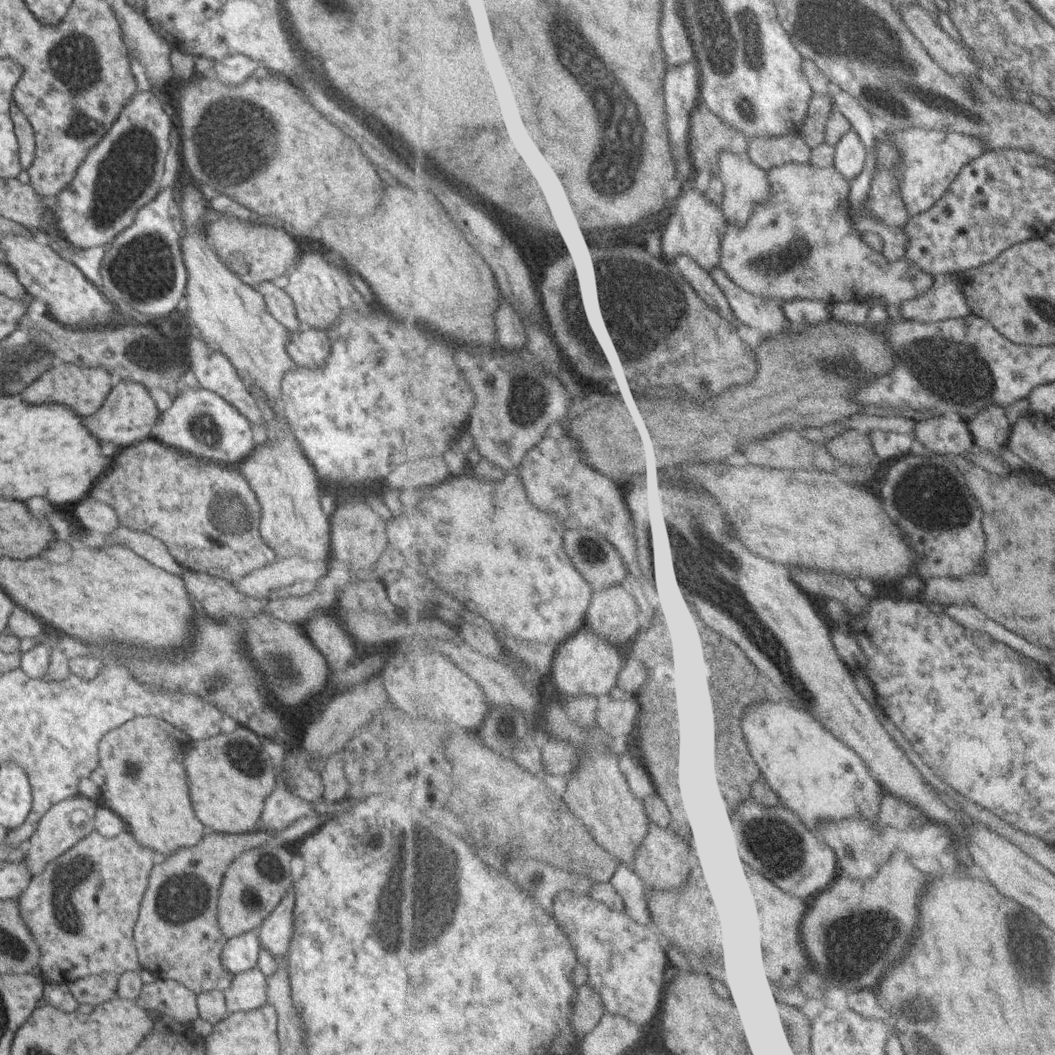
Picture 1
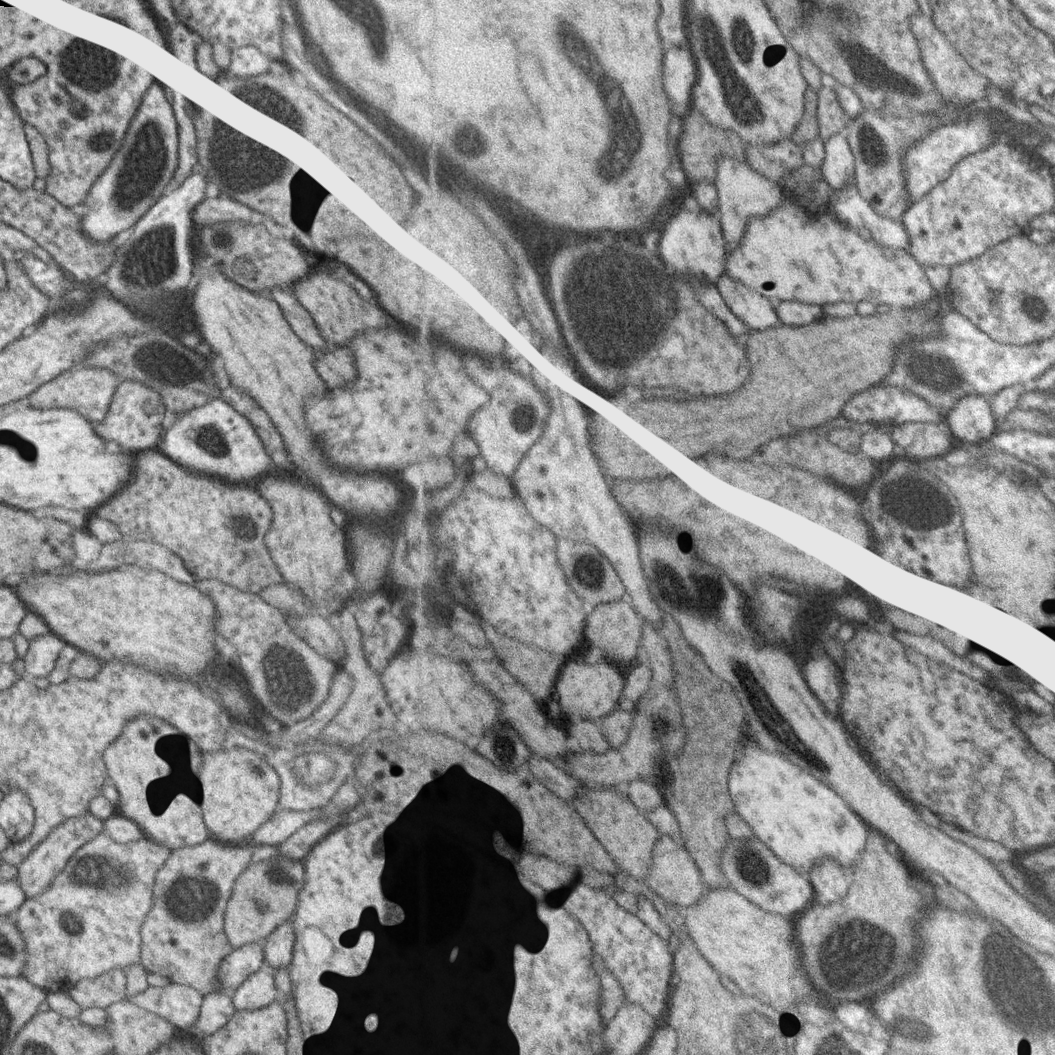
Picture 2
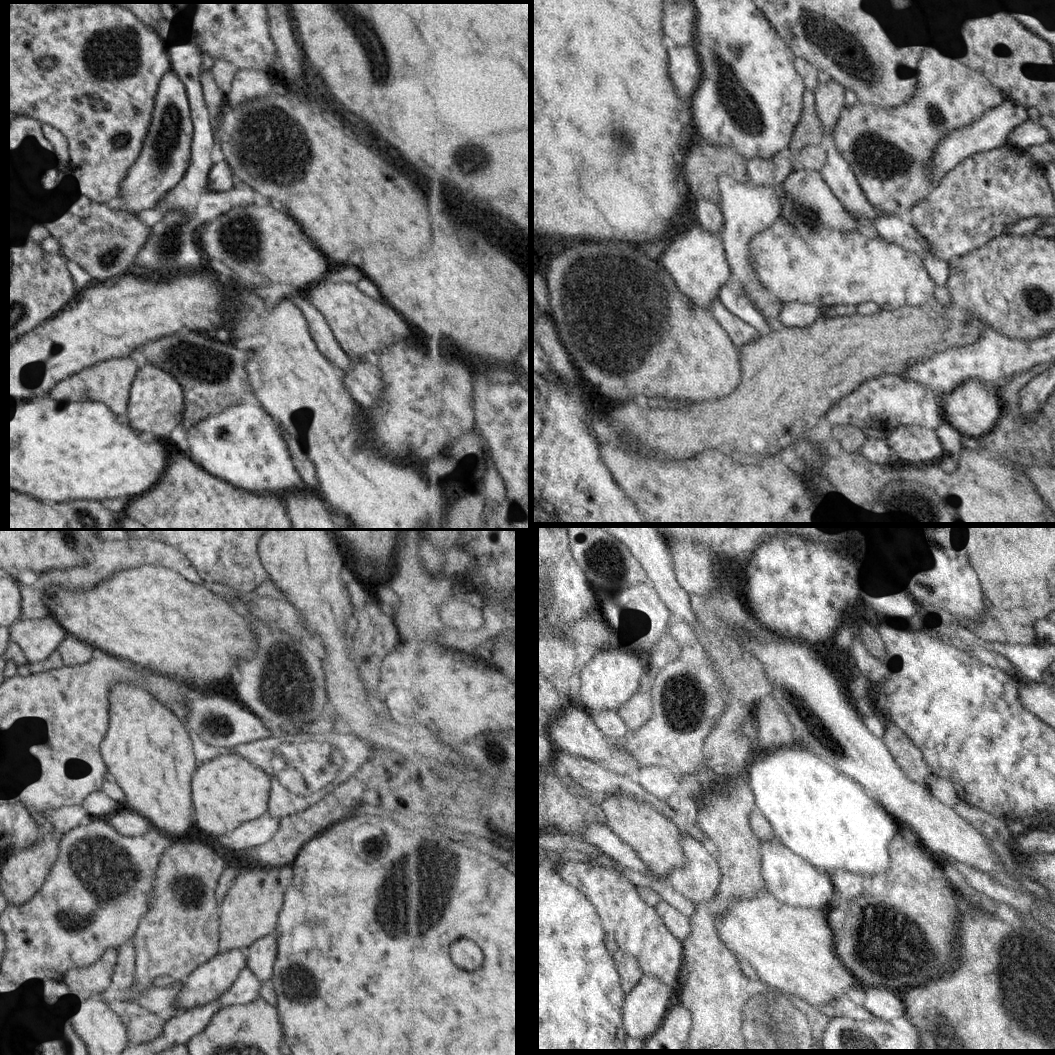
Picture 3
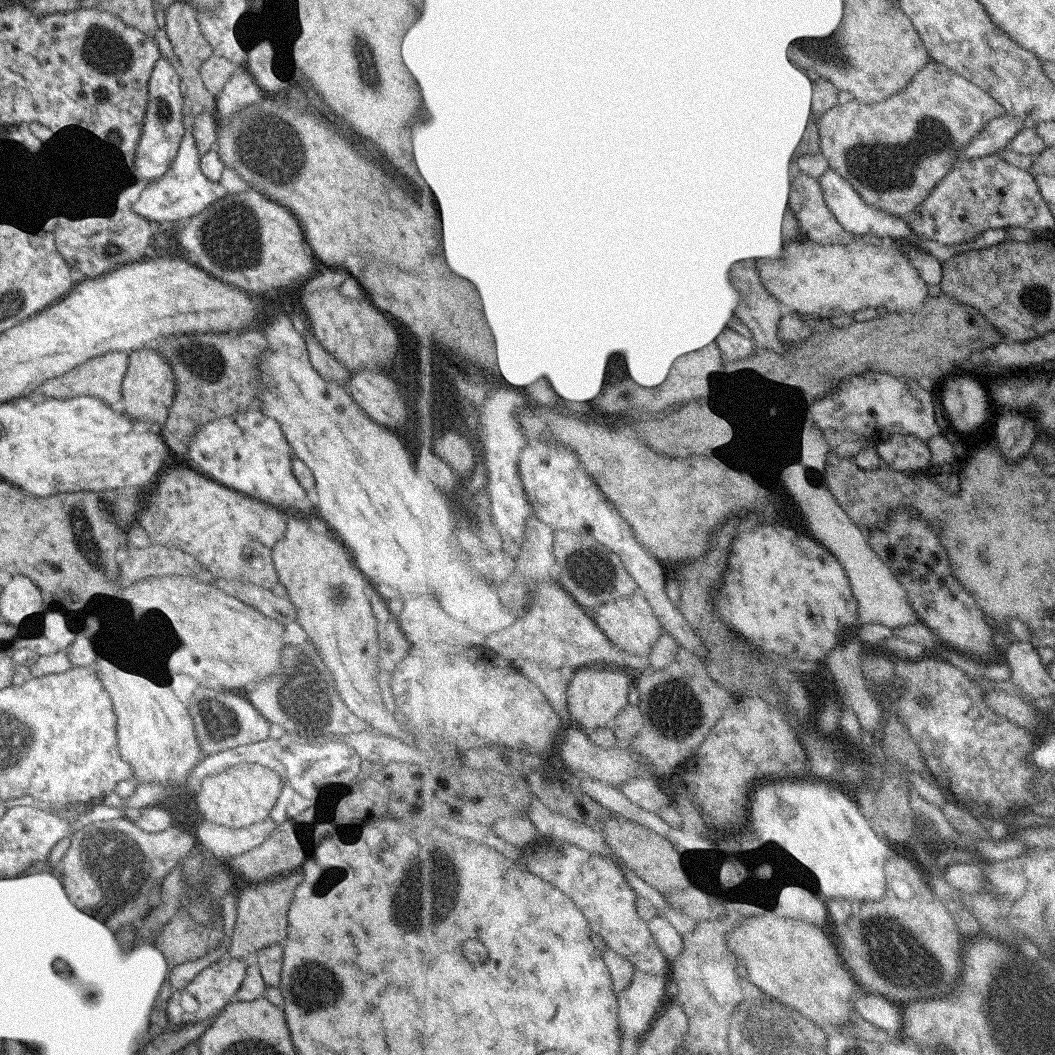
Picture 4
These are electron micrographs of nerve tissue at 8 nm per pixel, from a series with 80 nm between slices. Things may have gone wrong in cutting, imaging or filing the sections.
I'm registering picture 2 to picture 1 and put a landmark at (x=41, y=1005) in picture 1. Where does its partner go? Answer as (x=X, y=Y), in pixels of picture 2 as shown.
(x=46, y=1010)

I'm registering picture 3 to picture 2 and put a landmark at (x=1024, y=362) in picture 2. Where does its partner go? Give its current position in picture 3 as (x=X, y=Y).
(x=1027, y=360)

